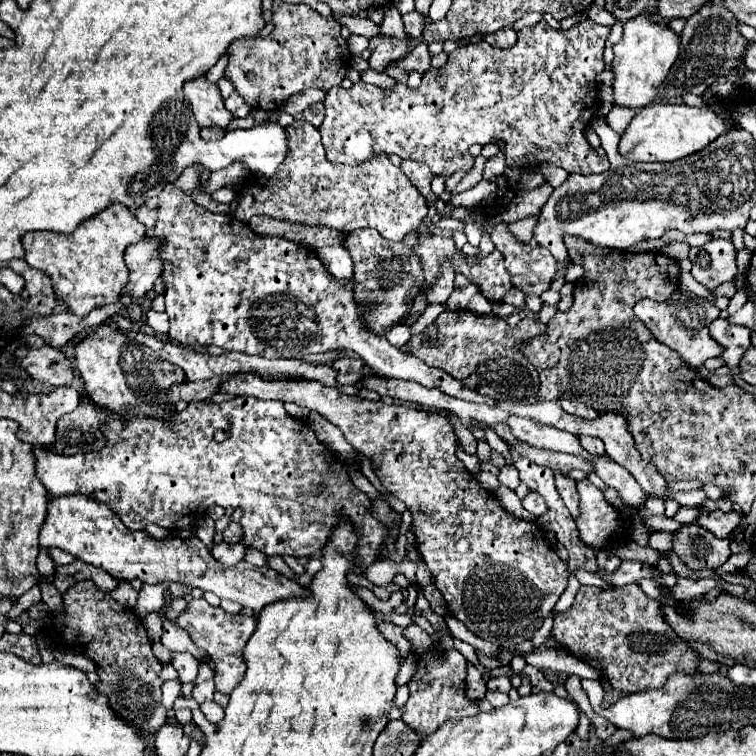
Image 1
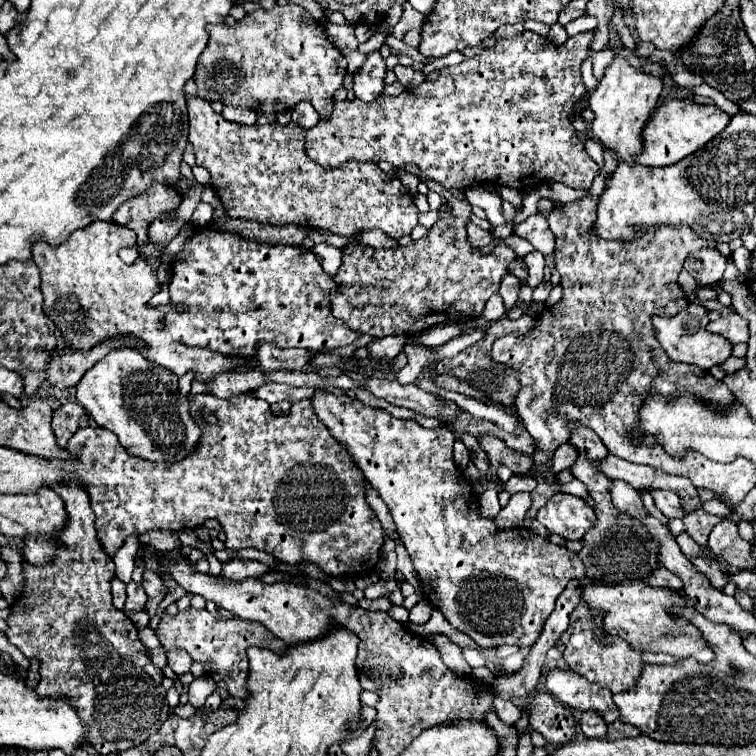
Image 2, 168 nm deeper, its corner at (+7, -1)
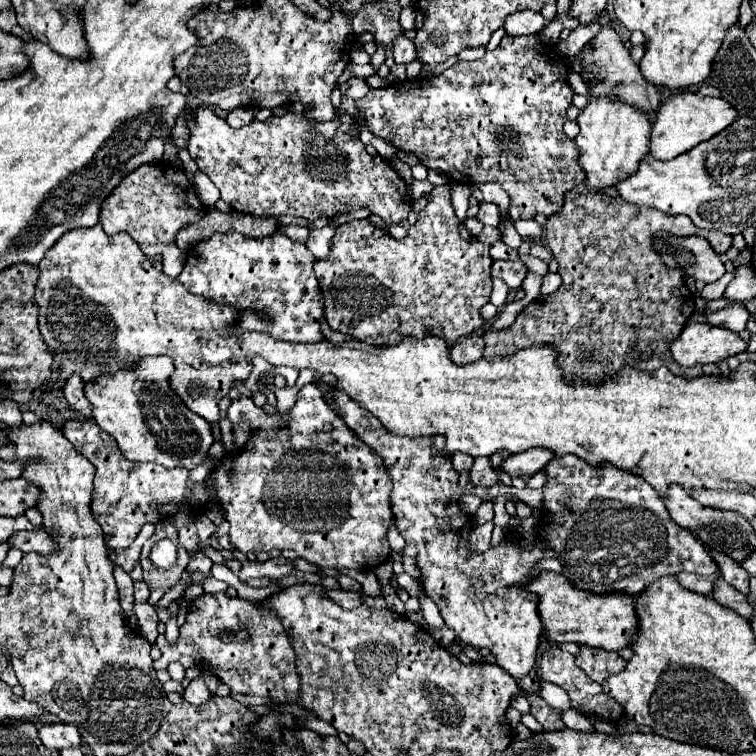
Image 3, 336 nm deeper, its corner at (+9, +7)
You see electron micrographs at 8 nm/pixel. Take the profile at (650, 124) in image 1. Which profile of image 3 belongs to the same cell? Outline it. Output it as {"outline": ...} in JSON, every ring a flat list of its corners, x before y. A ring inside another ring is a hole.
{"outline":[[679,92,671,94,659,108,653,132,651,132,651,156,657,160,671,160,699,142,709,140,715,132,725,130,737,118,737,110,723,98,699,96,697,92]]}

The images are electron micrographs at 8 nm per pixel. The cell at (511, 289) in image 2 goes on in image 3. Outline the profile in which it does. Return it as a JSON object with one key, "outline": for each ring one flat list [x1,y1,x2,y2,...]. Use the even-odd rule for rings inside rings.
{"outline":[[495,260,493,262,493,278,501,278,509,290,517,290,527,274,527,266,523,262,505,262,505,260]]}

